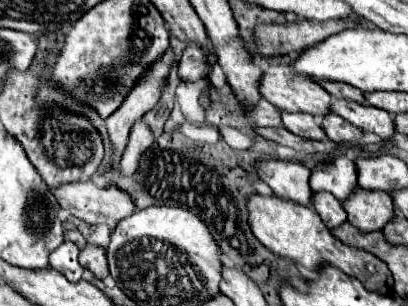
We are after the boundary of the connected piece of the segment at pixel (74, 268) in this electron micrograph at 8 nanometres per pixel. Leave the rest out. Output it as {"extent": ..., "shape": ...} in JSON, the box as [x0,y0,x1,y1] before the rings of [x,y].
{"extent":[50,240,86,282],"shape":[[[70,240],[62,242],[50,256],[52,256],[52,268],[62,272],[70,282],[80,282],[86,268],[78,262],[78,246]]]}

